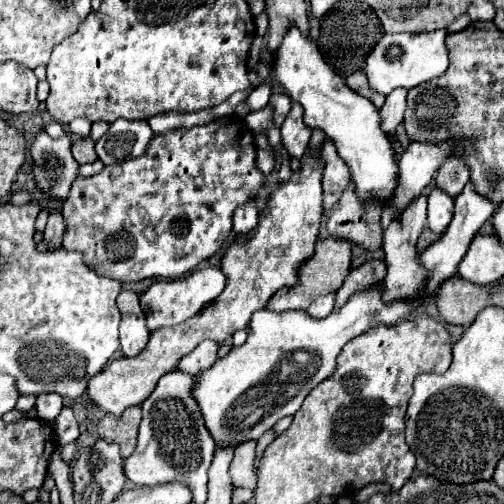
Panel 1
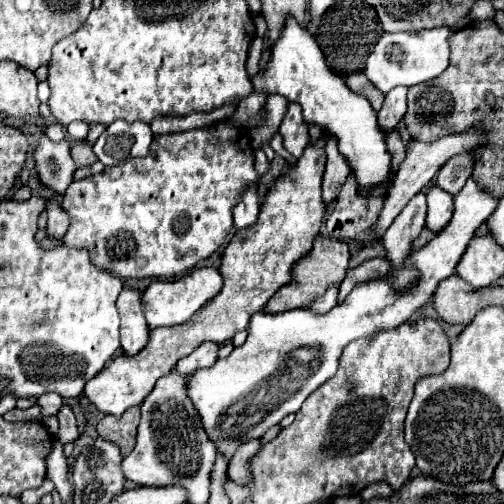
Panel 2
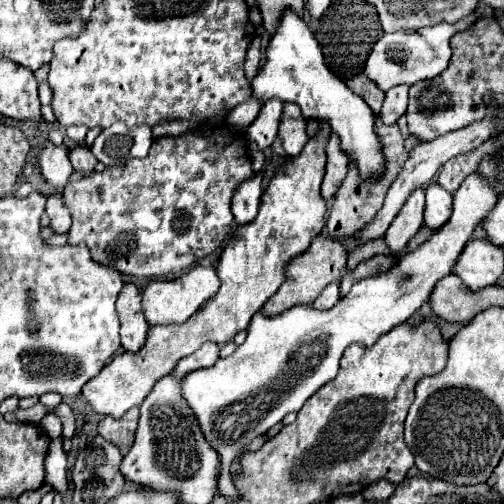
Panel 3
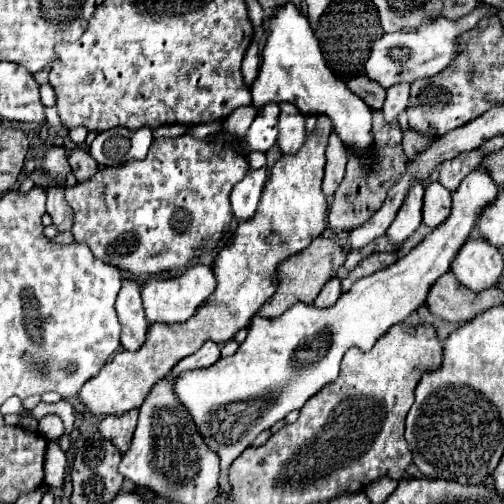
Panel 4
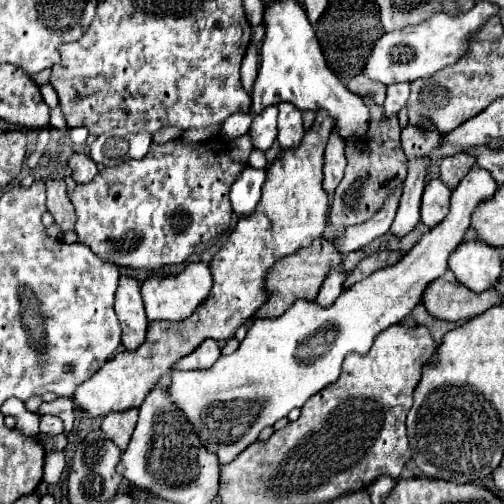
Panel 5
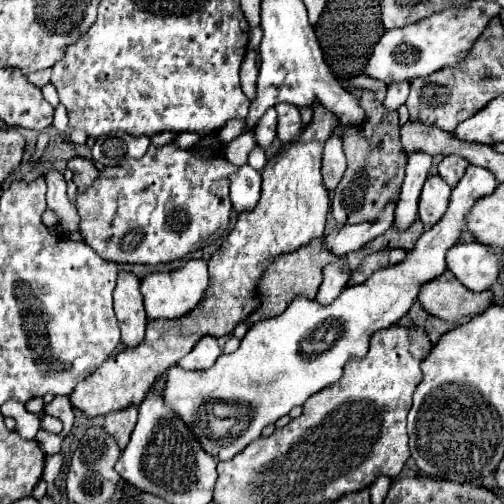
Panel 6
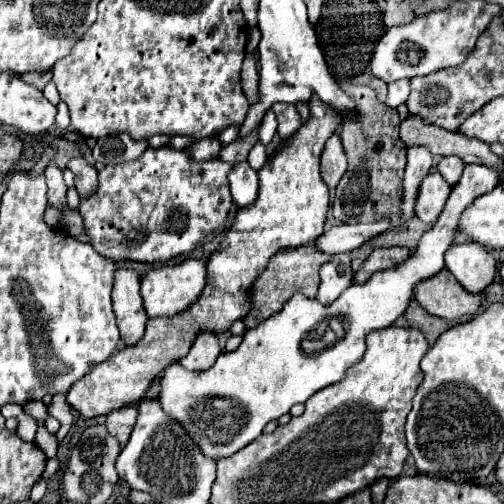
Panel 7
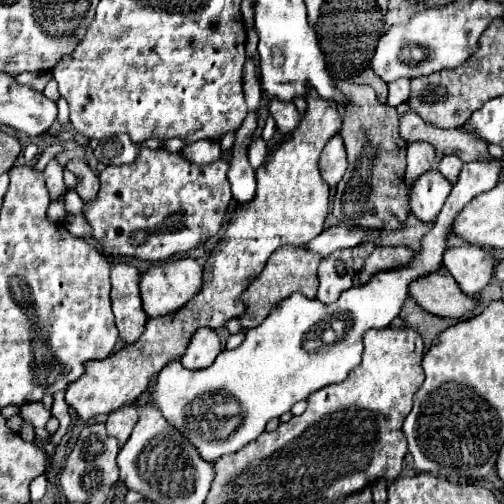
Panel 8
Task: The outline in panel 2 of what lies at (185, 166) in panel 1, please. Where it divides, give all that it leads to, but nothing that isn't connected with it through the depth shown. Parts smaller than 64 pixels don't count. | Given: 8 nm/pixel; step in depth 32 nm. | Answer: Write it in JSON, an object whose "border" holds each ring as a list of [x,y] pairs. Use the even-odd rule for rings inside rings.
{"border":[[[234,120],[156,136],[148,156],[108,166],[100,174],[74,180],[68,186],[62,202],[62,208],[70,216],[64,246],[88,250],[96,268],[112,272],[112,276],[116,274],[120,280],[182,276],[224,244],[232,230],[232,208],[240,202],[244,190],[252,184],[258,186],[258,182],[260,174],[254,170],[250,132]]]}

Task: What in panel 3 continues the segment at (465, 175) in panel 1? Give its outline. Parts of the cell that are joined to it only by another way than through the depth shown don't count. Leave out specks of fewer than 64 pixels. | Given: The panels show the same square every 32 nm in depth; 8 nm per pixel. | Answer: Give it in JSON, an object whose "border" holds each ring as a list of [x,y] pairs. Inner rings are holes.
{"border":[[[476,148],[476,150],[472,150],[472,152],[454,156],[452,160],[448,160],[448,162],[440,168],[436,182],[438,182],[444,190],[448,190],[450,194],[454,194],[454,192],[462,186],[464,178],[466,178],[468,174],[476,172],[476,168],[478,168],[478,164],[480,164],[480,160],[482,160],[482,154],[486,154],[486,150],[484,150],[484,148]]]}

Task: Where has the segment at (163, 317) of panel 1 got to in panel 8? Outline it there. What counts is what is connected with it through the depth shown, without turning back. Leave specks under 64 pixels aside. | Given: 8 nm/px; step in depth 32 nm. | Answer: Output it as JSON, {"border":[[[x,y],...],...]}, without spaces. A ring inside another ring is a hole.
{"border":[[[182,258],[182,260],[172,260],[172,262],[168,260],[162,264],[150,266],[150,270],[140,280],[140,296],[142,296],[142,304],[148,318],[174,314],[180,308],[184,308],[200,292],[202,272],[204,272],[204,262],[194,260],[194,258]]]}

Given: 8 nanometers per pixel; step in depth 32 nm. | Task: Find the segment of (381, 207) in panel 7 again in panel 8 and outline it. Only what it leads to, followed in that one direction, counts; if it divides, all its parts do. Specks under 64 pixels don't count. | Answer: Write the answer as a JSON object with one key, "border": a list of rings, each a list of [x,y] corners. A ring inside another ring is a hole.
{"border":[[[338,80],[336,86],[350,100],[348,106],[340,108],[342,130],[340,136],[344,140],[344,148],[348,154],[348,170],[340,184],[336,186],[336,196],[332,204],[332,214],[348,226],[382,226],[384,230],[402,230],[406,224],[406,188],[404,188],[404,168],[406,168],[406,142],[398,134],[398,112],[388,104],[380,104],[374,90],[370,86],[358,86],[350,80]]]}

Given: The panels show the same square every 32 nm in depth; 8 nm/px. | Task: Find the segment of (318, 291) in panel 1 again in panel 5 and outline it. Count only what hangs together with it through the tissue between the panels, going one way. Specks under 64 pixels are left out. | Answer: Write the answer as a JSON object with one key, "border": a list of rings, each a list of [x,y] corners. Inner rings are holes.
{"border":[[[316,238],[304,250],[298,250],[298,252],[282,258],[282,260],[278,260],[274,264],[272,272],[268,272],[268,288],[272,290],[272,294],[260,306],[256,316],[258,318],[276,318],[276,316],[284,314],[300,298],[312,302],[318,296],[318,290],[324,282],[324,276],[328,276],[328,268],[334,268],[336,264],[342,264],[342,260],[344,260],[344,256],[340,252],[336,252],[336,244],[332,244],[326,238]]]}

